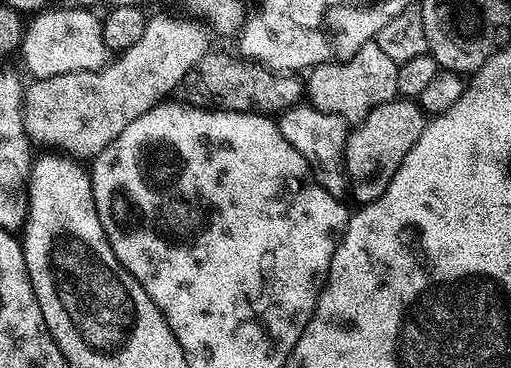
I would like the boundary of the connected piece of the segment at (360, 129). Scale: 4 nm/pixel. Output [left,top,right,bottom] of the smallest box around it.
[345,97,426,205]

